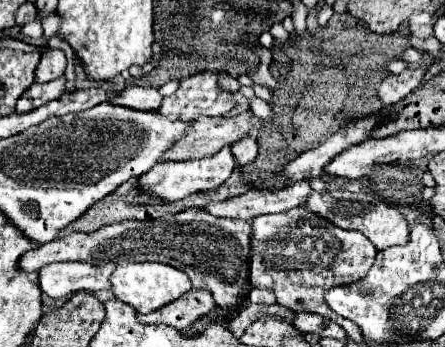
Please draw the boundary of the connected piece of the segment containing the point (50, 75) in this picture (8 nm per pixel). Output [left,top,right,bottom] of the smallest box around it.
[35,48,67,82]

